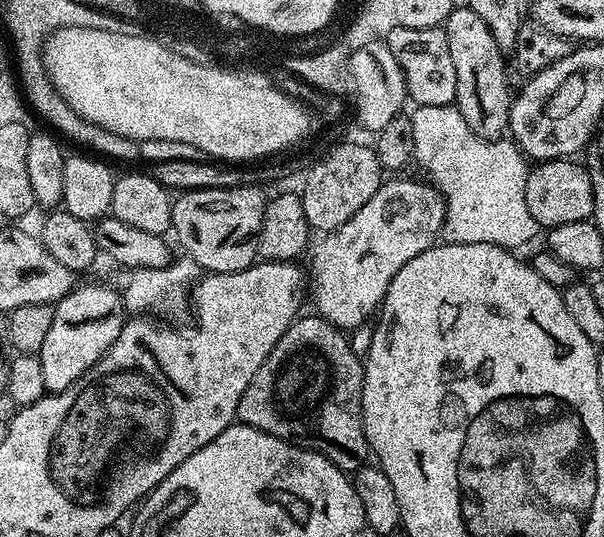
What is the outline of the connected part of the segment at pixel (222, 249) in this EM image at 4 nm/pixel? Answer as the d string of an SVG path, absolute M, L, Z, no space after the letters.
M254 185L237 189L189 189L172 202L172 228L183 252L208 273L233 273L254 263L255 244L244 240L255 238L262 227L265 190Z

